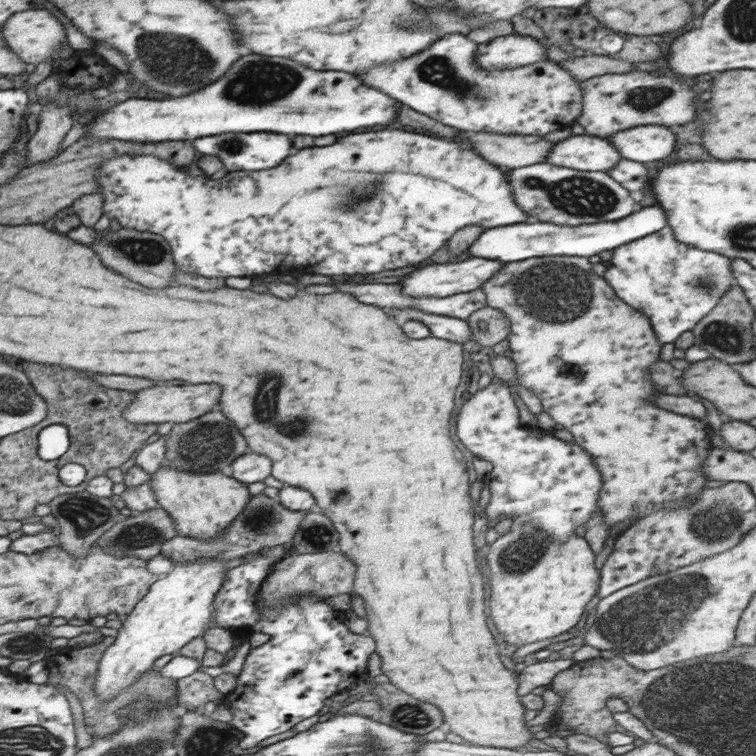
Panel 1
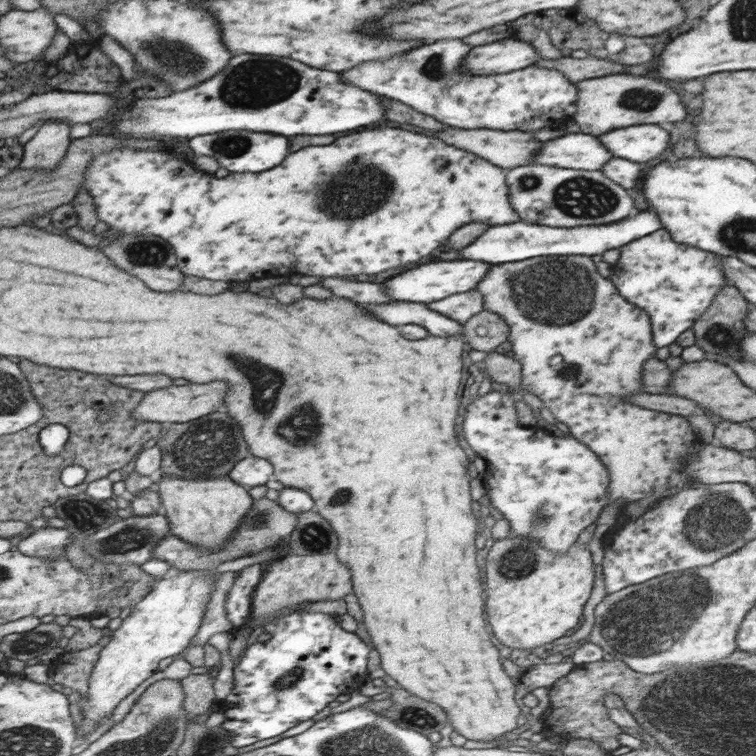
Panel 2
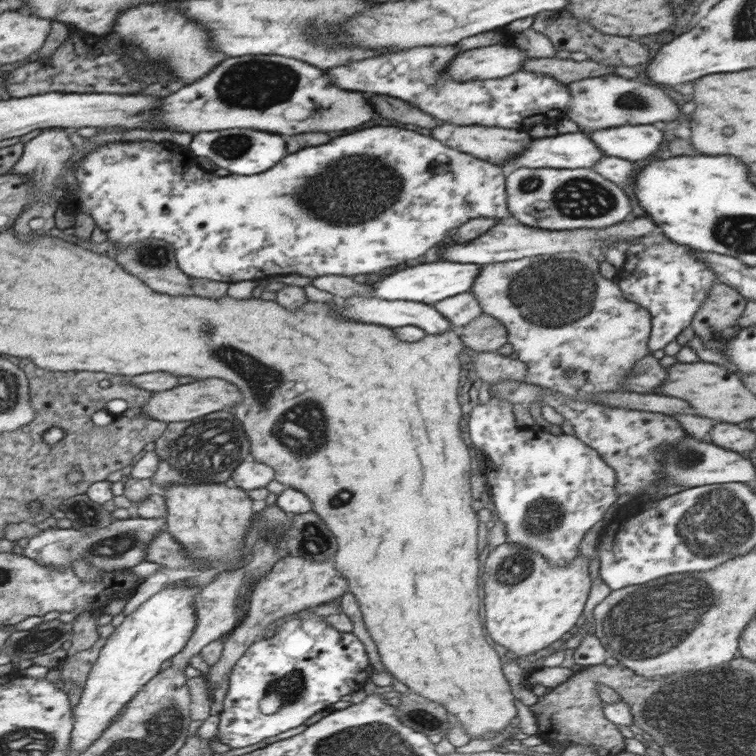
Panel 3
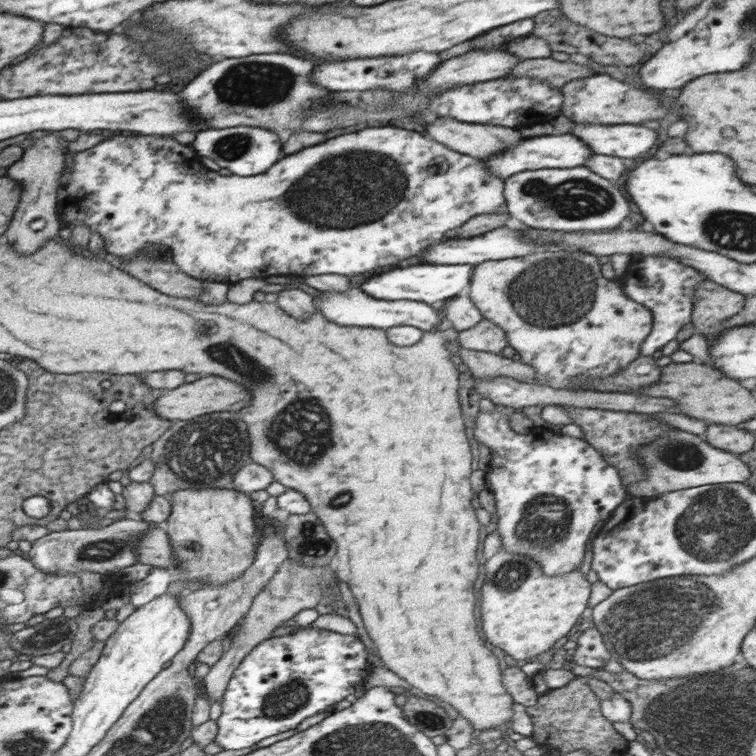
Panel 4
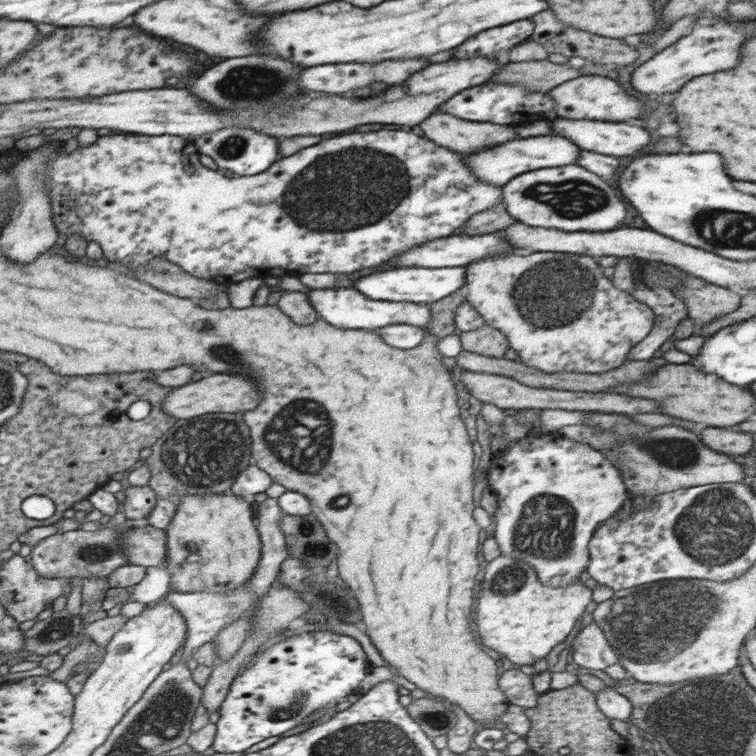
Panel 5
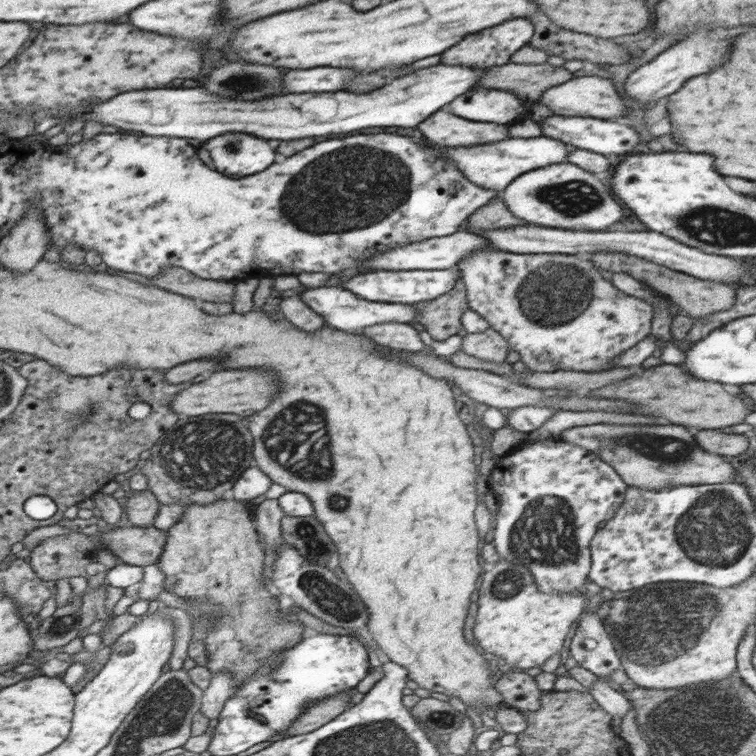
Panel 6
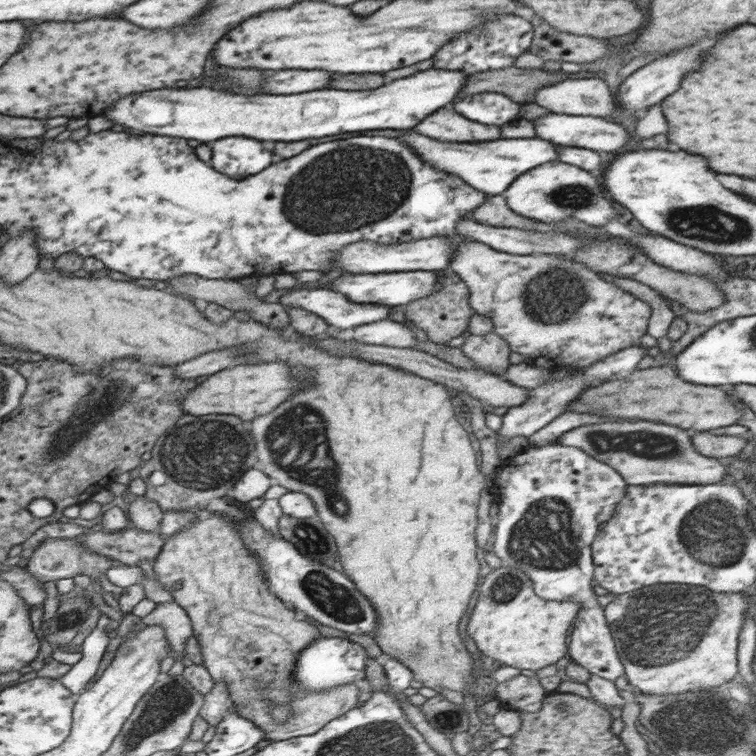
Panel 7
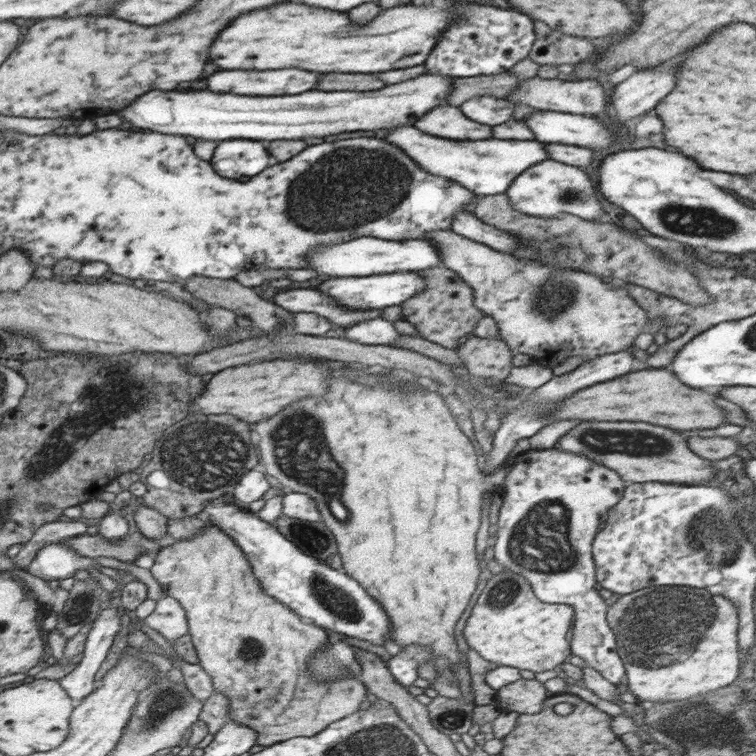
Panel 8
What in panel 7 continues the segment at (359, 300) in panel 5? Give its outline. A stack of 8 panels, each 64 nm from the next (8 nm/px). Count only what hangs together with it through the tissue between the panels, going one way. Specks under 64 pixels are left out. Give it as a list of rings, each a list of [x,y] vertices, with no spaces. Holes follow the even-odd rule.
[[[321,287],[287,292],[279,296],[278,302],[284,306],[304,306],[304,309],[320,314],[328,324],[340,330],[350,330],[368,322],[389,319],[392,314],[391,306],[350,302],[344,294]]]

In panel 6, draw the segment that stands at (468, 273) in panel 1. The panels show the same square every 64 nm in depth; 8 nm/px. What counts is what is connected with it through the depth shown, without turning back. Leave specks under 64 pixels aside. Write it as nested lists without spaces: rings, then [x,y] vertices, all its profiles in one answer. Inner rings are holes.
[[[458,268],[444,270],[384,270],[384,272],[370,272],[370,274],[360,274],[344,282],[346,290],[352,290],[360,298],[369,301],[402,303],[417,305],[418,302],[425,302],[439,298],[442,294],[450,292],[454,284],[461,280]]]

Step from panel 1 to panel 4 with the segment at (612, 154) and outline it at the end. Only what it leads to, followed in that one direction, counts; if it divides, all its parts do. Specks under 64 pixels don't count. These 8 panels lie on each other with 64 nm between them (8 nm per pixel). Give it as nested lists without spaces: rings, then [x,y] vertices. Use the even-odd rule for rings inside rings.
[[[562,134],[562,136],[538,136],[538,138],[530,138],[520,142],[518,146],[486,160],[484,165],[500,178],[508,178],[520,170],[540,170],[542,168],[576,168],[576,166],[584,166],[586,160],[594,156],[592,148],[582,142],[578,136],[574,134]]]

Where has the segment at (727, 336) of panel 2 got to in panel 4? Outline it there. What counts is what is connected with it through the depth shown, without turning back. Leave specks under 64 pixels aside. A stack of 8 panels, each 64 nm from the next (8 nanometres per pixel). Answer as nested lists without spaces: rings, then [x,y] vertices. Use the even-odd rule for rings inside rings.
[[[711,280],[700,282],[694,291],[696,302],[691,321],[696,332],[703,334],[711,343],[724,329],[728,329],[722,324],[744,308],[745,296]]]

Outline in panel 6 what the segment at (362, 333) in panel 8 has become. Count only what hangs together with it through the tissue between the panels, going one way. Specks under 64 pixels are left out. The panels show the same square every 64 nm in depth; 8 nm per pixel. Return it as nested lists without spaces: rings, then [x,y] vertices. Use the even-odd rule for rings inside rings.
[[[388,322],[388,324],[370,326],[366,328],[366,336],[374,338],[382,346],[396,350],[420,352],[427,348],[420,337],[420,329],[410,323]]]

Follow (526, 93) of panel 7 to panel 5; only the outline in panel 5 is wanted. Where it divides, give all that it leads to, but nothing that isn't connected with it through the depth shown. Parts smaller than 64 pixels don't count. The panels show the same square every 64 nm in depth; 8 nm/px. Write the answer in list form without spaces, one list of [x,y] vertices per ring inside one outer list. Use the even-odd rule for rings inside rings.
[[[548,59],[530,60],[506,63],[489,82],[522,83],[530,91],[545,93],[580,75],[580,69],[573,68],[569,63],[555,64]]]

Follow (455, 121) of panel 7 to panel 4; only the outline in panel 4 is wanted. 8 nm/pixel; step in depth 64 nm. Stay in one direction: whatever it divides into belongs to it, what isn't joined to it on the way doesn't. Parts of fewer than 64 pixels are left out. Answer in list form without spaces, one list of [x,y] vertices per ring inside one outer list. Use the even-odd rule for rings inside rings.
[[[437,116],[436,121],[428,123],[426,132],[444,146],[458,150],[460,154],[474,158],[490,158],[500,154],[500,150],[508,150],[524,140],[524,136],[510,128],[500,126],[484,126],[484,124],[468,124],[452,118]]]

